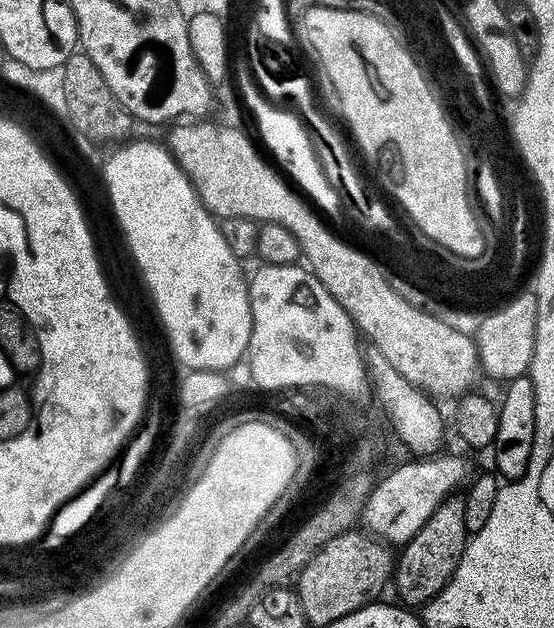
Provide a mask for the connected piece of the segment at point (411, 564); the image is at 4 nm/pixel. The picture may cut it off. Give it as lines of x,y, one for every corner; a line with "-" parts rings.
454,492
444,498
427,516
427,524
412,537
411,541
404,543
402,554
398,555
393,577
393,589
395,588
402,605
409,608
419,608
434,598
449,582
465,545
469,539
467,524
463,524
464,497

